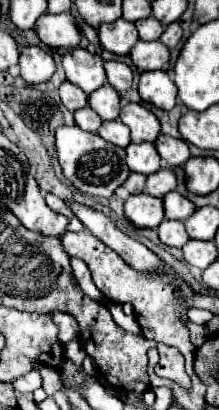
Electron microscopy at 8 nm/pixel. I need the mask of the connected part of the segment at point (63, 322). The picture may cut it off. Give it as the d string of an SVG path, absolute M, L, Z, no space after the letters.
M52 311L52 313L48 313L48 315L52 317L52 321L54 321L56 327L58 327L58 341L60 341L60 343L68 343L68 341L72 341L72 339L78 337L78 323L74 321L72 315L56 313L56 311Z

